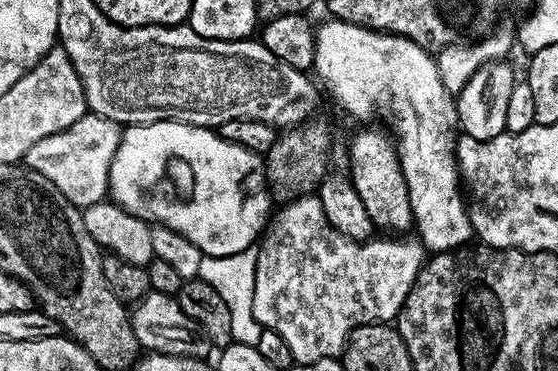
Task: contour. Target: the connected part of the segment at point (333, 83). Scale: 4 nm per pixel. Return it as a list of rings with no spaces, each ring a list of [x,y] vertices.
[[[328,18],[324,25],[316,28],[314,72],[328,83],[337,102],[350,115],[368,116],[379,104],[385,104],[392,111],[392,124],[397,132],[394,136],[396,153],[402,174],[406,178],[406,190],[410,190],[412,223],[415,233],[418,232],[416,234],[420,243],[432,254],[465,247],[473,239],[474,233],[468,217],[468,204],[462,195],[460,169],[456,166],[456,101],[446,90],[446,86],[442,86],[442,74],[436,65],[435,55],[404,36],[395,36],[392,32],[376,32],[373,28]]]

